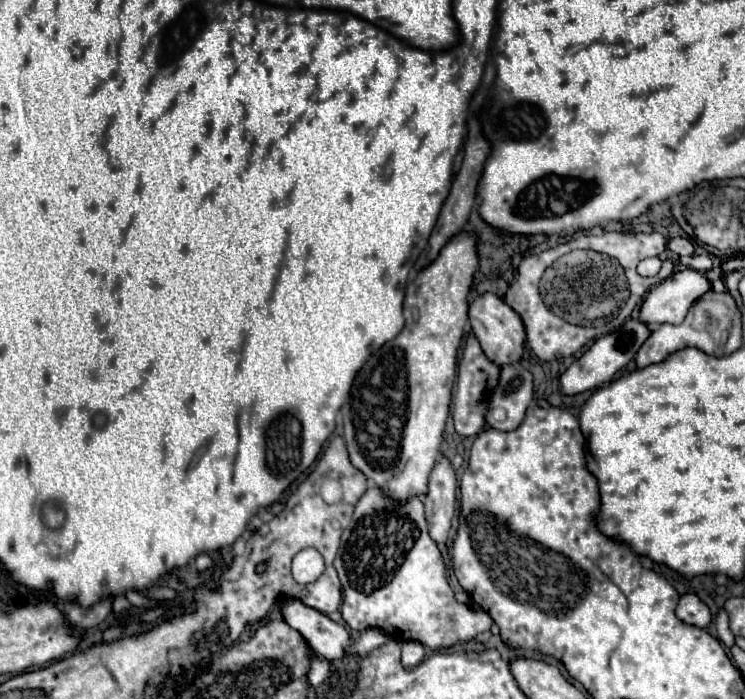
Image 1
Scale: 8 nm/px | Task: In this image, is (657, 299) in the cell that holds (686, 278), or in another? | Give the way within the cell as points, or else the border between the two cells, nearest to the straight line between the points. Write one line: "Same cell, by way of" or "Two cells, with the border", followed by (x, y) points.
Same cell, by way of (673, 293)

